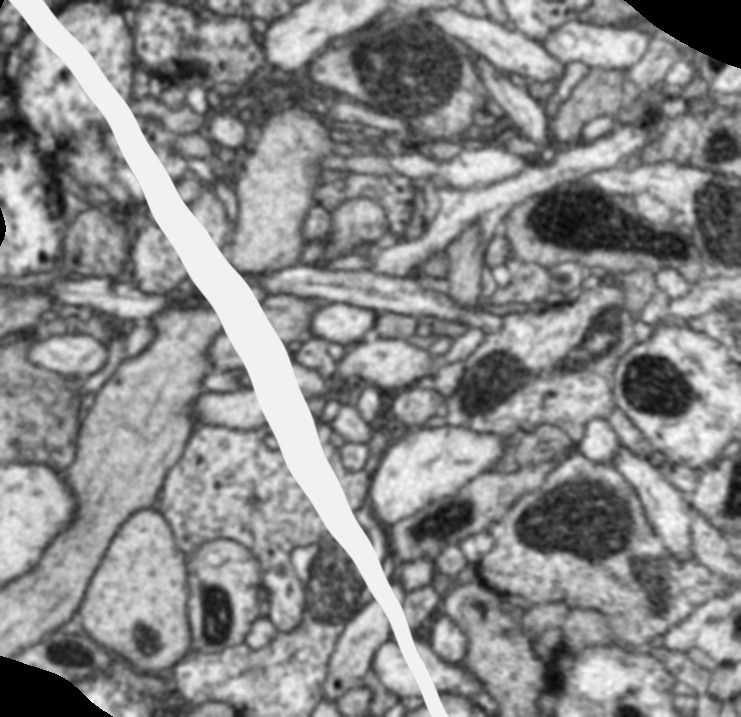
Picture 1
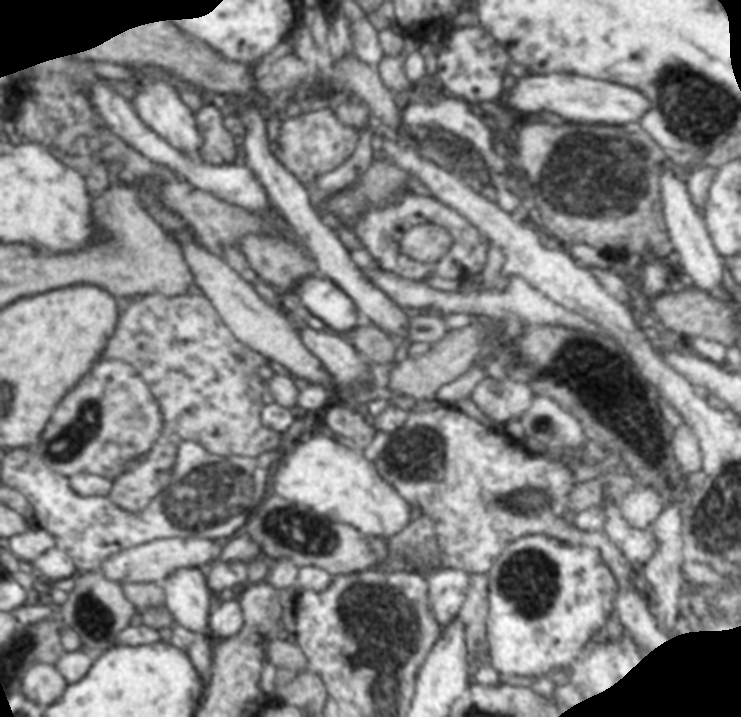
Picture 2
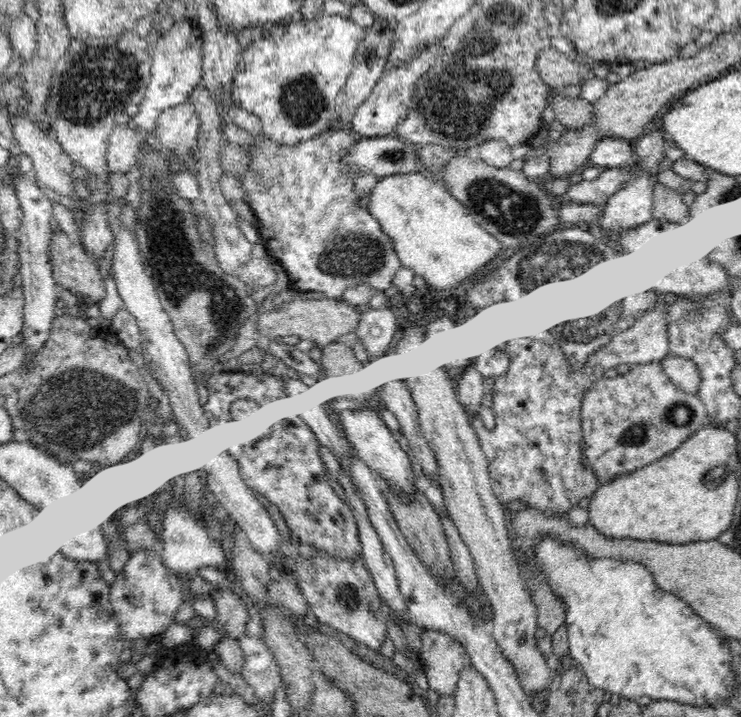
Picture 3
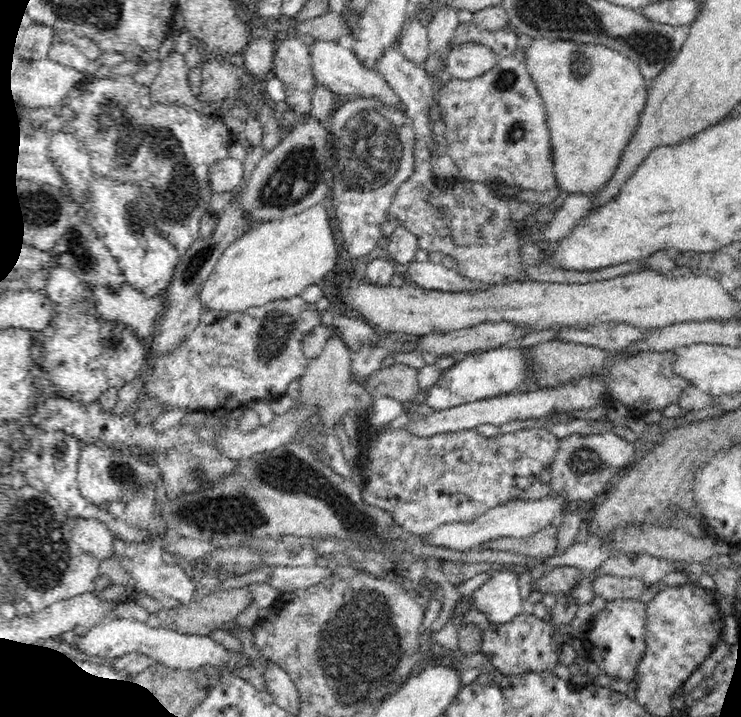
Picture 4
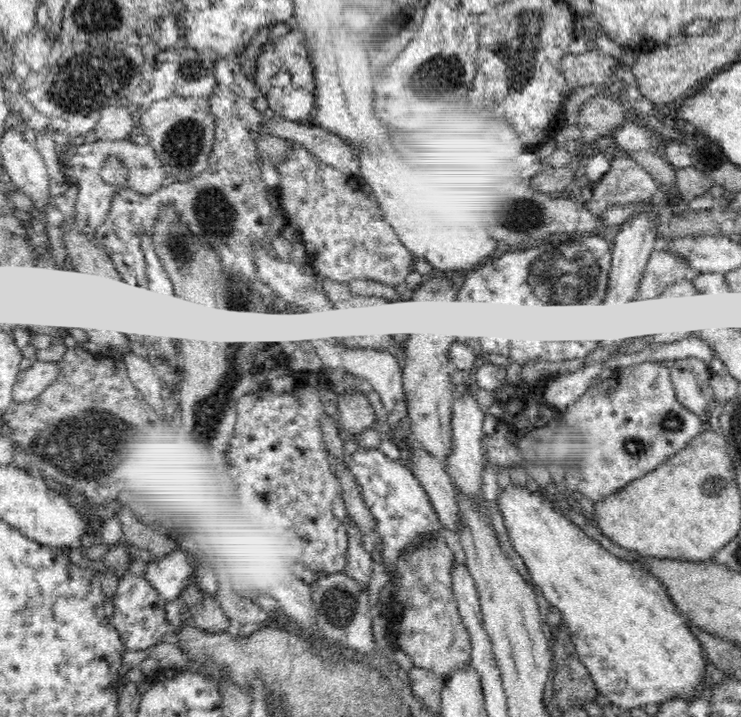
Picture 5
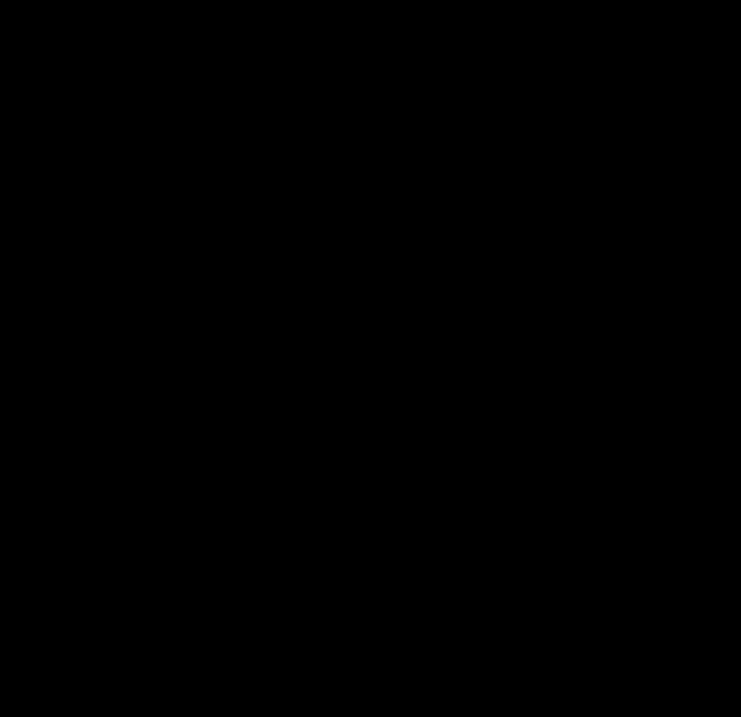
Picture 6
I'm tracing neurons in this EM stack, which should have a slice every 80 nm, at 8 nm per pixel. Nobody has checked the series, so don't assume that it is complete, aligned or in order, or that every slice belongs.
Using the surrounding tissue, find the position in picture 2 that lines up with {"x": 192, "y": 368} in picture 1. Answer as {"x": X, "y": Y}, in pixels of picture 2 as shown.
{"x": 242, "y": 249}

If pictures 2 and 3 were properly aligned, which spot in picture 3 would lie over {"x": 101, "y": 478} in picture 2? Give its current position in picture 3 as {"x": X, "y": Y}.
{"x": 661, "y": 371}

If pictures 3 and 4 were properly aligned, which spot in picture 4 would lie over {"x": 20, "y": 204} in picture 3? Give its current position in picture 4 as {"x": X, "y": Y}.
{"x": 121, "y": 650}

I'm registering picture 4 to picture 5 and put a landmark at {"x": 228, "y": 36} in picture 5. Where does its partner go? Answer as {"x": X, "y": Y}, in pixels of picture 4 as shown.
{"x": 39, "y": 405}

